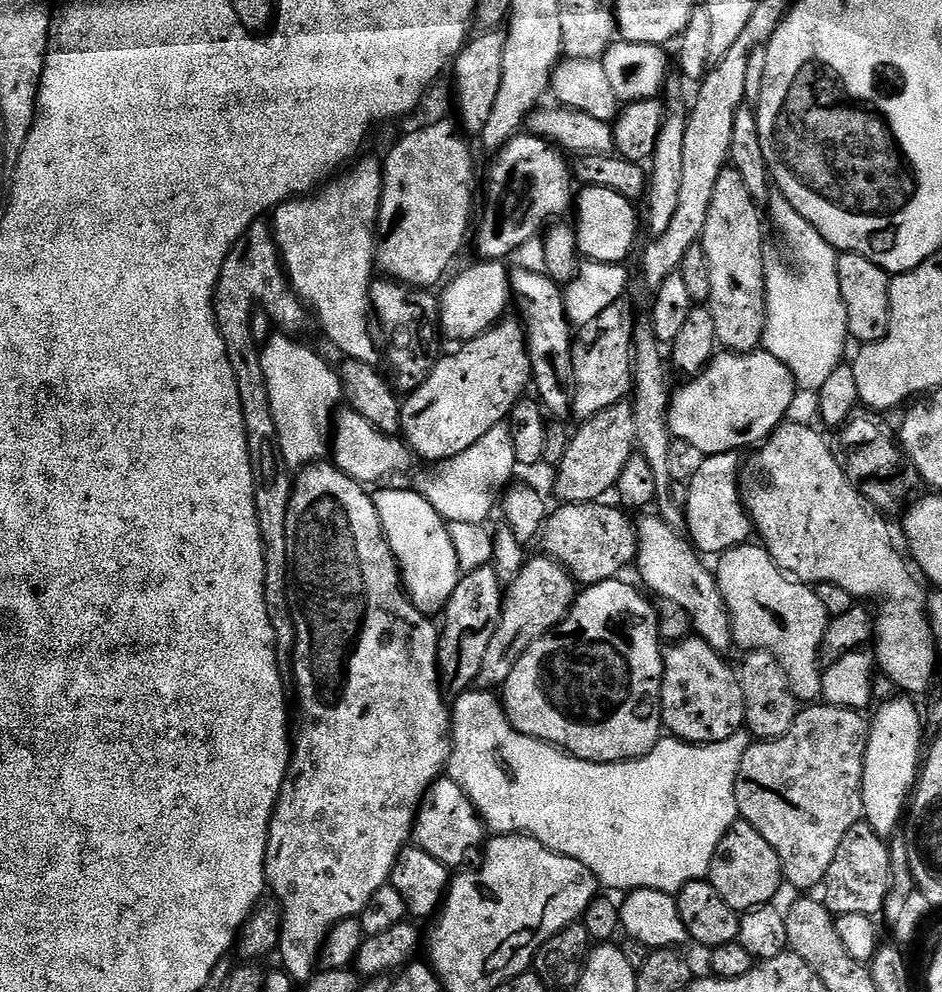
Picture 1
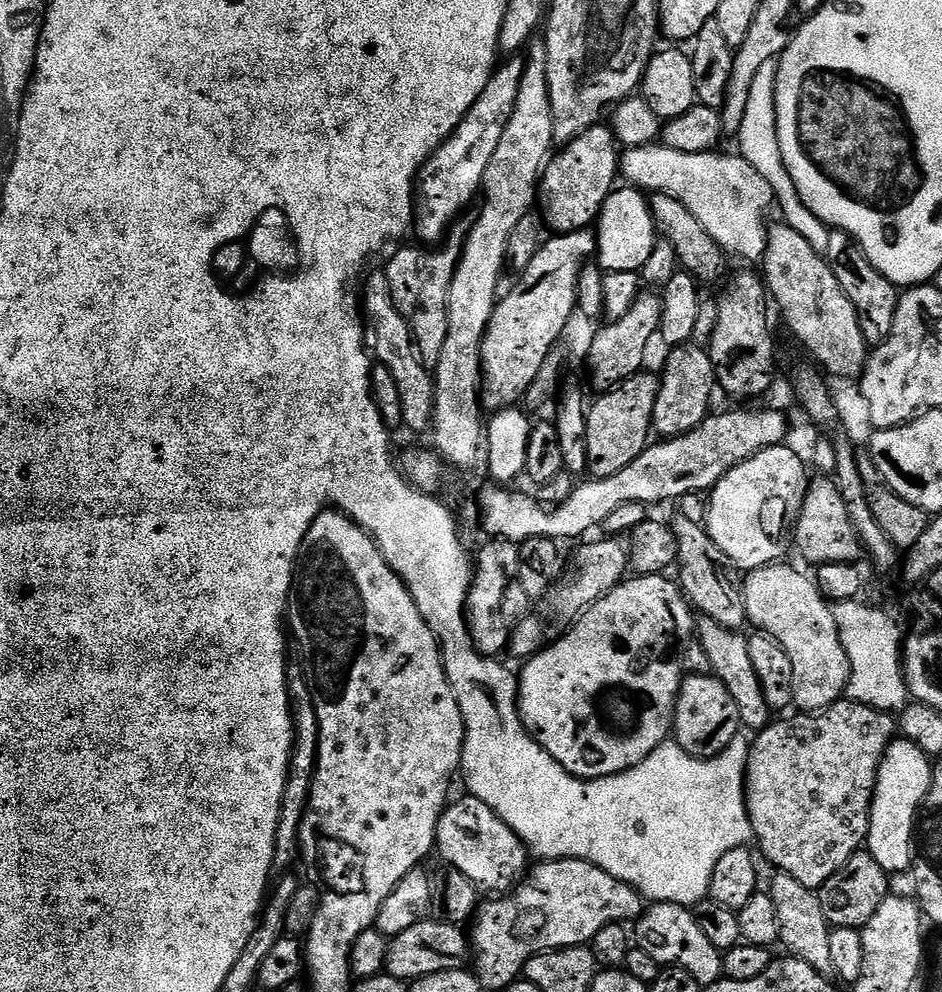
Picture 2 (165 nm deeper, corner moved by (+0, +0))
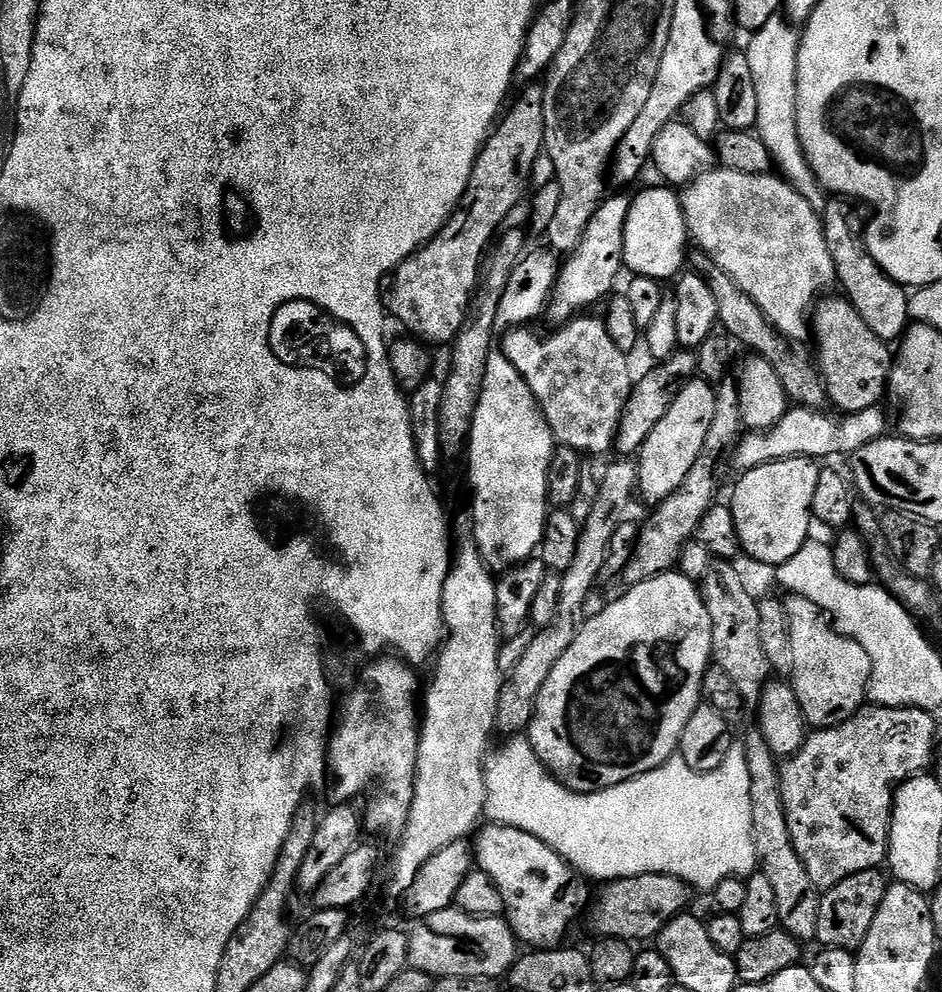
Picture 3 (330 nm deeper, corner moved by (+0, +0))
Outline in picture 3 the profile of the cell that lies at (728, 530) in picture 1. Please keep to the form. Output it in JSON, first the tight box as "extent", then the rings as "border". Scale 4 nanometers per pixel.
{"extent":[730,456,821,564],"border":[[[806,456],[775,460],[743,473],[732,492],[730,507],[743,555],[760,564],[784,564],[808,543],[814,517],[811,502],[821,465]]]}

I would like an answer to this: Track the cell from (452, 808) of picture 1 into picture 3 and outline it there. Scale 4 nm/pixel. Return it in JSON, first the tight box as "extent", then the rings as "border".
{"extent":[474,823,589,950],"border":[[[485,823],[474,836],[474,860],[479,871],[490,874],[490,882],[494,882],[494,886],[498,886],[504,903],[503,917],[512,928],[517,941],[521,945],[528,944],[524,946],[529,949],[543,950],[561,947],[567,941],[564,939],[567,938],[572,923],[579,916],[581,919],[589,907],[589,881],[581,876],[575,868],[571,868],[554,850],[550,850],[550,846],[546,846],[546,842],[534,838],[534,834],[526,834],[526,830],[518,830],[514,826],[505,824]]]}

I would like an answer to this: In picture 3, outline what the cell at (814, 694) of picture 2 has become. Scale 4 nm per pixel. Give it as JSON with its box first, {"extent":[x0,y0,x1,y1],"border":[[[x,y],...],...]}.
{"extent":[783,594,872,729],"border":[[[792,594],[787,599],[783,606],[792,647],[792,689],[805,721],[813,729],[832,728],[865,703],[868,683],[872,681],[870,654],[856,640],[838,634],[824,613],[805,596]]]}

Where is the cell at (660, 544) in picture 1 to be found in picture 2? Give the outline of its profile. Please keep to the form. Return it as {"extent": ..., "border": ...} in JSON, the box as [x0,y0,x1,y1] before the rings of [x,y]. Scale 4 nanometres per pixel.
{"extent":[694,616,770,730],"border":[[[700,616],[695,621],[694,632],[702,650],[706,650],[706,655],[710,658],[711,675],[717,676],[726,686],[726,690],[730,690],[734,706],[738,706],[741,725],[745,729],[752,728],[751,730],[767,728],[770,723],[770,710],[766,706],[766,698],[762,698],[762,685],[758,682],[754,661],[750,659],[748,636],[743,631],[722,626],[708,616]]]}

